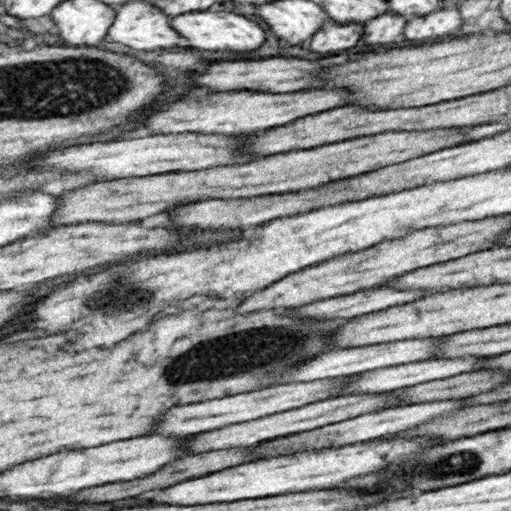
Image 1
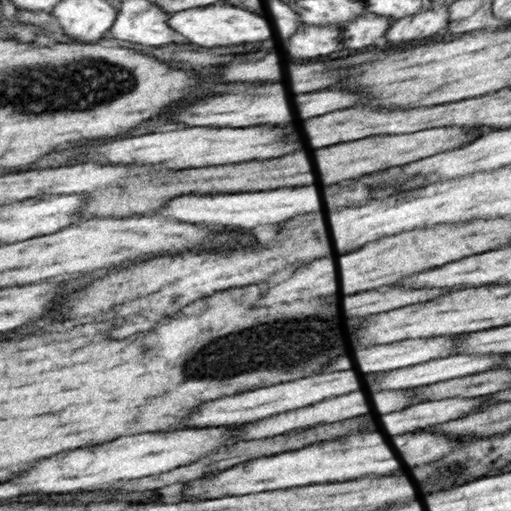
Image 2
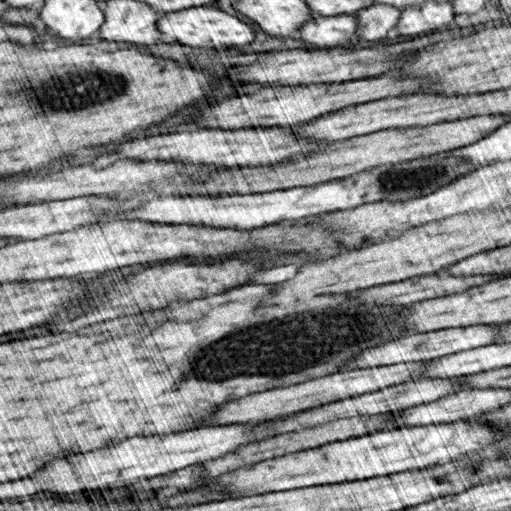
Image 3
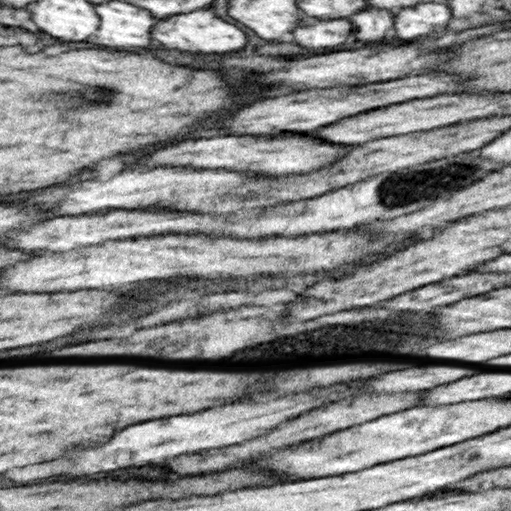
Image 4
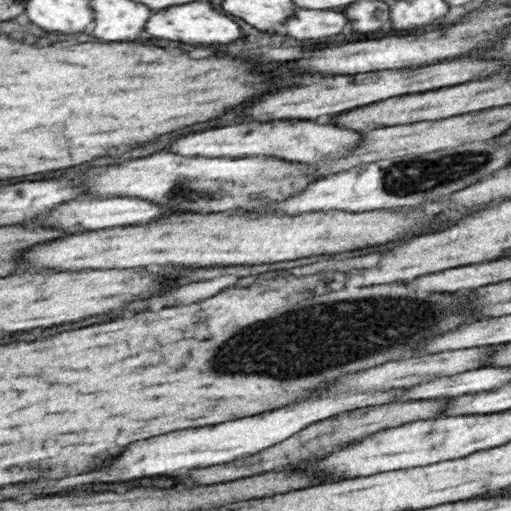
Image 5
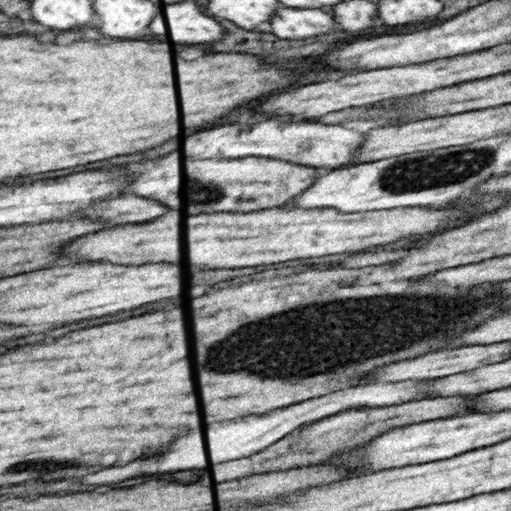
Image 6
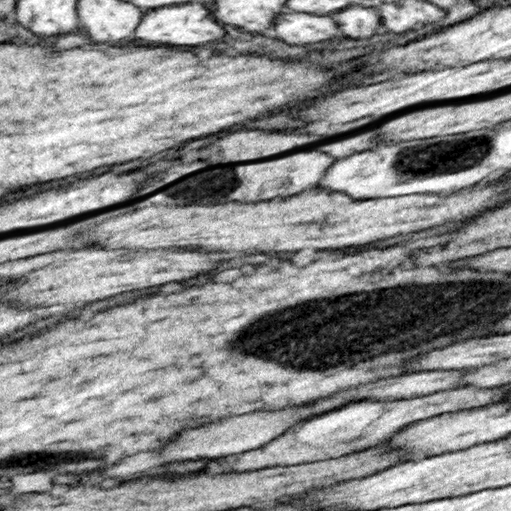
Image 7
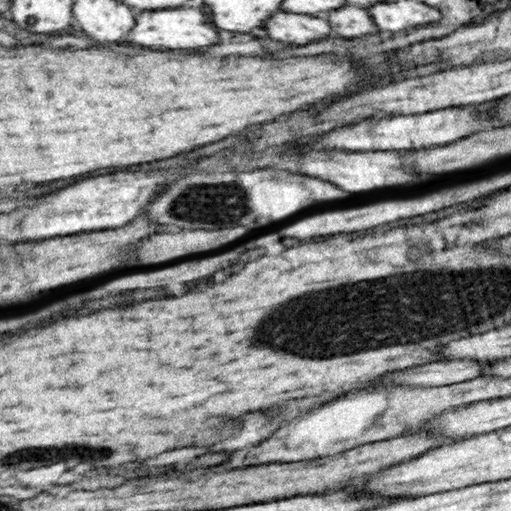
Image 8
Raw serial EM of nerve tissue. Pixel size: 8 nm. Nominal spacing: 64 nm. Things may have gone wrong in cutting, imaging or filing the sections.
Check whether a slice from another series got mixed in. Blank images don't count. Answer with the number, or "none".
none

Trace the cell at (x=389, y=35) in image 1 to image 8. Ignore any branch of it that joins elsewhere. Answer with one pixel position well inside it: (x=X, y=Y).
(x=350, y=22)

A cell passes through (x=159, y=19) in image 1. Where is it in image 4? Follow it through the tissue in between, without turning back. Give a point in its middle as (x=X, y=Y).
(x=126, y=26)

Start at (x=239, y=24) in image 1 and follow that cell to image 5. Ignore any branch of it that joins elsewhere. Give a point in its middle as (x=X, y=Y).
(x=196, y=23)

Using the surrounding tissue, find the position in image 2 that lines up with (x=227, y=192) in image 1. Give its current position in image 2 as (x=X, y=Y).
(x=238, y=188)

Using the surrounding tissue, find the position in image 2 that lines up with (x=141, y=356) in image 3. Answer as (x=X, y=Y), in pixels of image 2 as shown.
(x=148, y=353)

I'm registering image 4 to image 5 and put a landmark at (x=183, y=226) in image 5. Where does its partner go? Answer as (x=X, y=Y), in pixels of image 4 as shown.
(x=182, y=239)

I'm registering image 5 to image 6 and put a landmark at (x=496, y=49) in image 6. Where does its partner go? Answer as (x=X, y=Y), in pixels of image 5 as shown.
(x=499, y=49)

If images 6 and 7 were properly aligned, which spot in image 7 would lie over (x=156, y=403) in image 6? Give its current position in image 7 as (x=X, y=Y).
(x=140, y=396)

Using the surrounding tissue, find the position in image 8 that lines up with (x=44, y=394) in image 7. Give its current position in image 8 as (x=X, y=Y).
(x=44, y=387)

